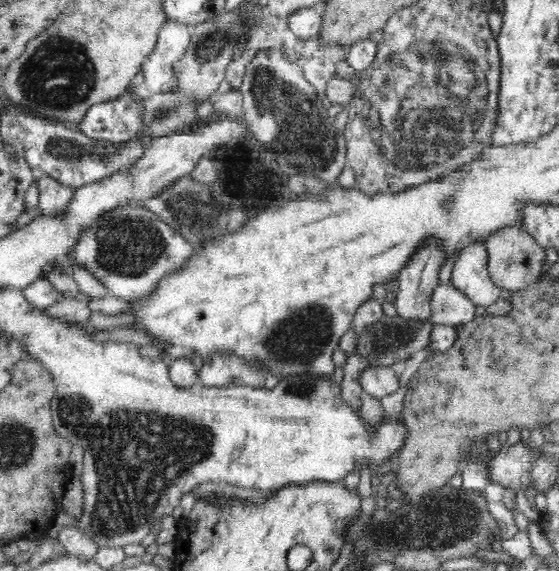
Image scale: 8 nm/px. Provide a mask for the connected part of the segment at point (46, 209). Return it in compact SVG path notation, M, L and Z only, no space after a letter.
M42 172L37 174L39 208L42 215L54 219L67 213L68 205L71 205L72 197L75 196L75 190L72 190L72 187L64 187L64 184Z

